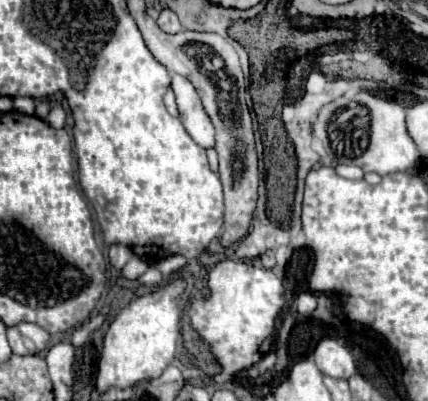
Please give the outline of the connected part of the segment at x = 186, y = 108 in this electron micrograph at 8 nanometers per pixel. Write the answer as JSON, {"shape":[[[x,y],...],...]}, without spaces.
{"shape":[[[175,74],[173,84],[171,84],[175,96],[177,96],[177,106],[179,106],[179,118],[189,132],[189,136],[203,148],[213,148],[215,146],[215,128],[211,118],[207,116],[197,90],[193,84],[185,78]]]}

